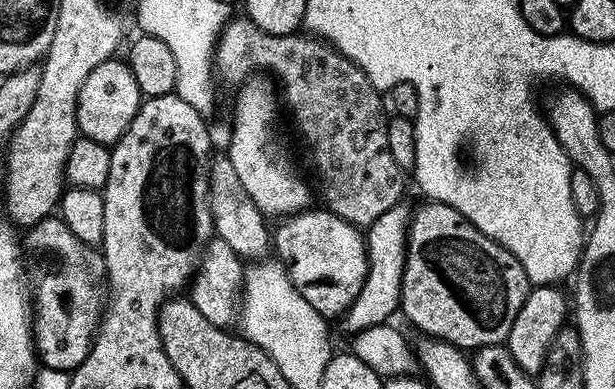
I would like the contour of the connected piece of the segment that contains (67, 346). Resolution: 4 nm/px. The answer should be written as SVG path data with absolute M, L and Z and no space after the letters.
M47 217L39 223L35 223L33 227L25 232L26 247L24 243L24 259L28 264L28 275L34 278L34 287L32 283L32 334L34 337L34 345L36 348L37 358L40 360L43 368L52 370L62 370L72 373L84 361L84 357L88 357L90 345L94 342L96 328L100 322L100 312L104 307L104 276L106 274L106 264L102 262L102 256L93 247L89 247L84 241L80 241L80 237L76 237L72 233L72 229L68 229L68 225L61 217Z

